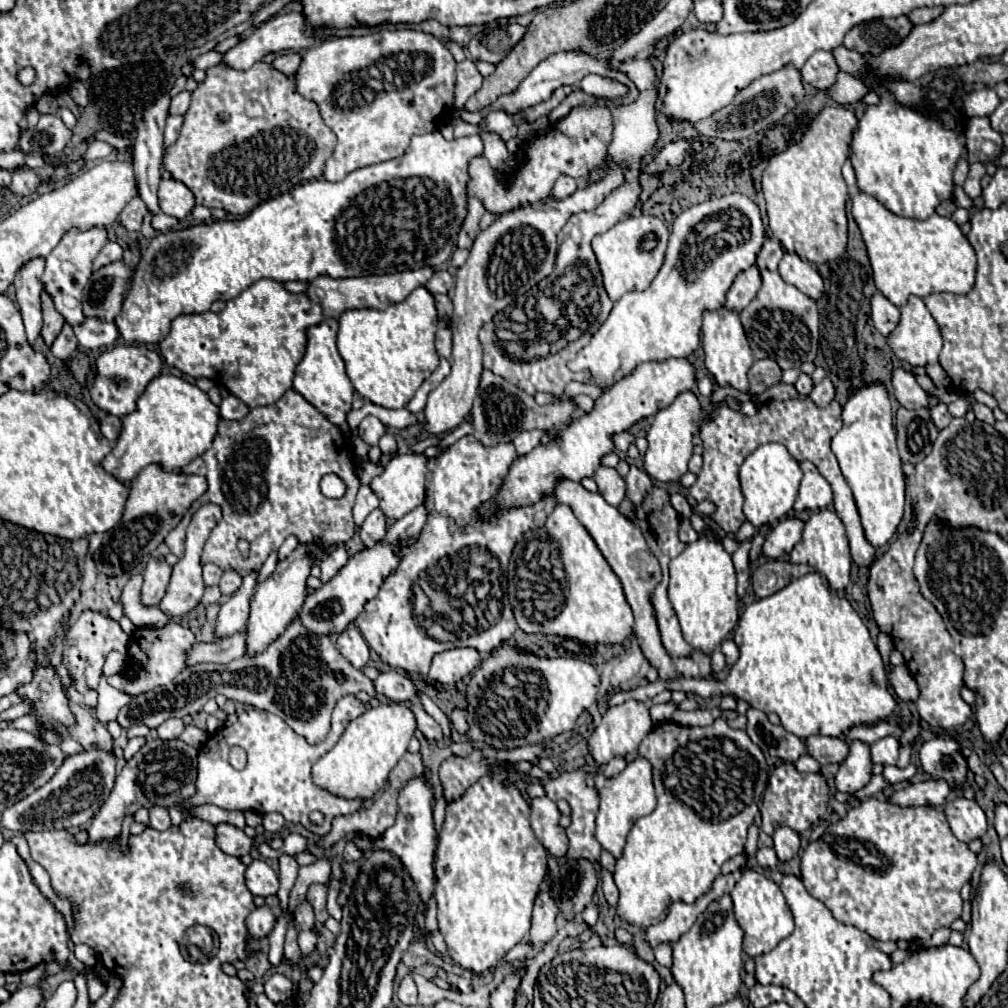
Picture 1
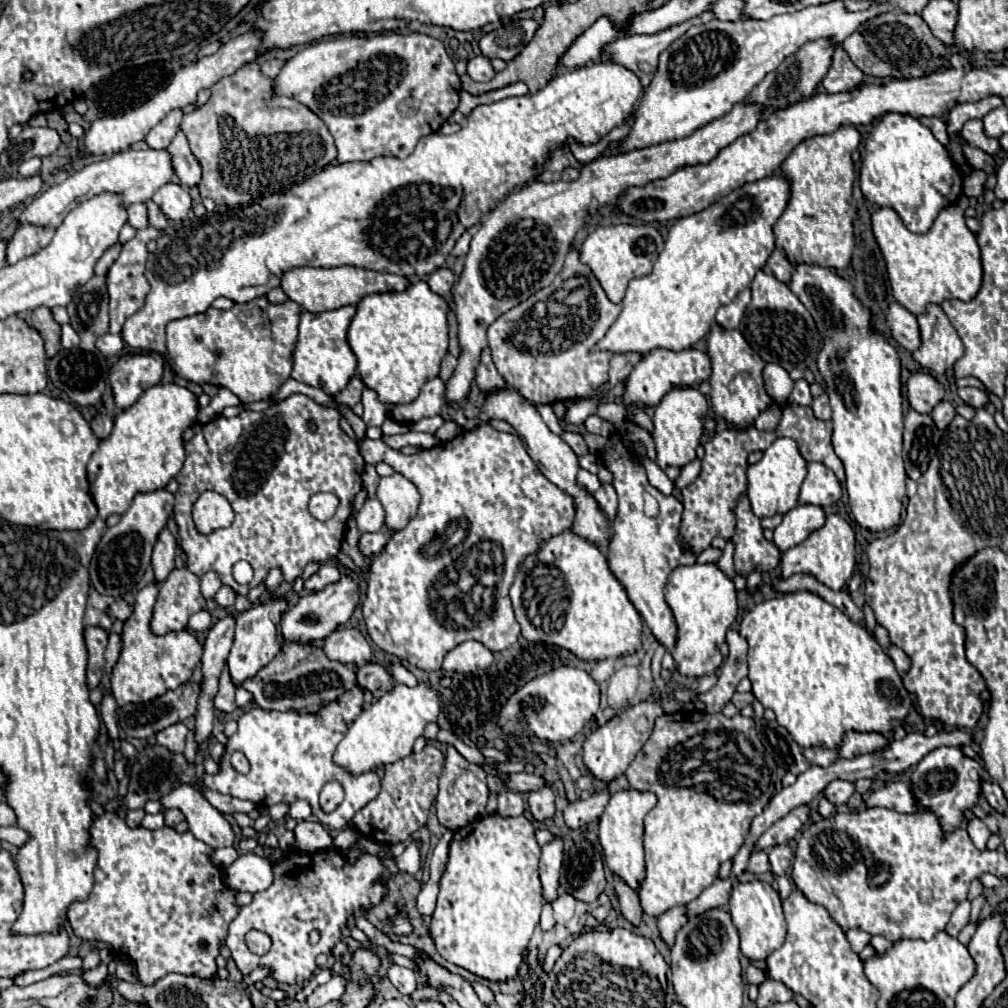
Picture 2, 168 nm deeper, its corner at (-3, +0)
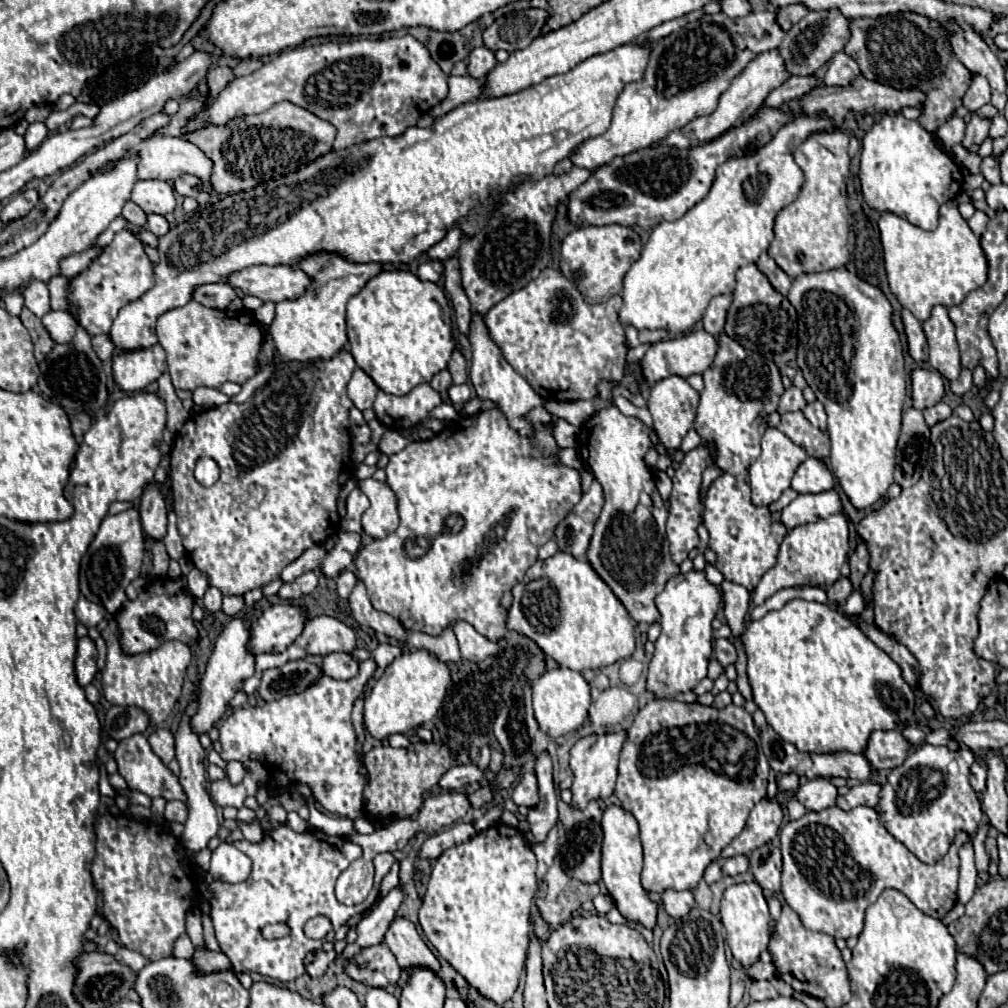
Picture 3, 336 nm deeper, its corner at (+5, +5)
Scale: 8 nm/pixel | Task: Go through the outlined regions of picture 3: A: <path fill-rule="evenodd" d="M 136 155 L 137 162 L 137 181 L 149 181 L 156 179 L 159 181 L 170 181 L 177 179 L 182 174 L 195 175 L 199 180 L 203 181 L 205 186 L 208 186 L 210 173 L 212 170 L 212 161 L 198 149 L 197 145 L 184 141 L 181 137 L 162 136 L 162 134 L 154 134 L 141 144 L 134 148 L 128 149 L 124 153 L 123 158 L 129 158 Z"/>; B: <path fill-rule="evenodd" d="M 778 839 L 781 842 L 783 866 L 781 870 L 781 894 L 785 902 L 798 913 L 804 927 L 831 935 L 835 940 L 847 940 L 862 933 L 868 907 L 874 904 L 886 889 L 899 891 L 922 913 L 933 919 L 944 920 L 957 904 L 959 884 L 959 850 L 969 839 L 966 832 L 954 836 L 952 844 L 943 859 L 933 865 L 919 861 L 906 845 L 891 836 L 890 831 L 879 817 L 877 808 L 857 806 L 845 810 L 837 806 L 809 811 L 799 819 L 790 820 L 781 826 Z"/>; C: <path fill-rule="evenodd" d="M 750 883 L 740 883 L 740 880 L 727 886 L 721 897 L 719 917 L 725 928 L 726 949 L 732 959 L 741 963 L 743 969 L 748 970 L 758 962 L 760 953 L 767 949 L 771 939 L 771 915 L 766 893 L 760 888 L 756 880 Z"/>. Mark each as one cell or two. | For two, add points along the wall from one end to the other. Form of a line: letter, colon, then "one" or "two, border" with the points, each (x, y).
A: one
B: one
C: one

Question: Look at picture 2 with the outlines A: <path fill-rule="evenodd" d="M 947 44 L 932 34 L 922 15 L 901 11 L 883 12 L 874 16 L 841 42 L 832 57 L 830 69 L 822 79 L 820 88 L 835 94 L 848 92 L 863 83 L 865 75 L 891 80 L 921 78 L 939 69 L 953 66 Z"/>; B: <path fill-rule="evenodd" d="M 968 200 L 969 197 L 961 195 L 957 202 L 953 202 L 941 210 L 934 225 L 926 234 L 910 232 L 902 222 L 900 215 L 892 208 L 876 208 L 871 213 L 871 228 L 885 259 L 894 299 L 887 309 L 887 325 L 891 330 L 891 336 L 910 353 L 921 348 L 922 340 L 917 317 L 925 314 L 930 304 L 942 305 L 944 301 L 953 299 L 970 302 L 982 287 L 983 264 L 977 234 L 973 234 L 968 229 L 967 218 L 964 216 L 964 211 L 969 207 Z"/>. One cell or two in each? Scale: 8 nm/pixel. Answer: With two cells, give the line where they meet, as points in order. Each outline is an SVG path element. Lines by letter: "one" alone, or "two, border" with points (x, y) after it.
A: two, border (840, 45), (849, 59), (864, 75)
B: two, border (894, 300), (898, 301), (916, 317)

